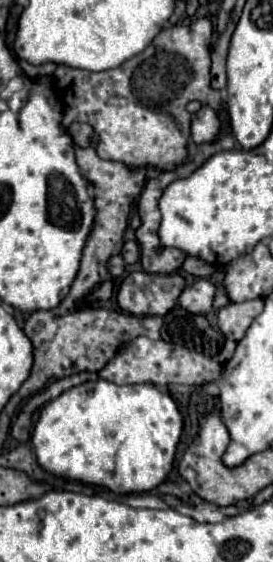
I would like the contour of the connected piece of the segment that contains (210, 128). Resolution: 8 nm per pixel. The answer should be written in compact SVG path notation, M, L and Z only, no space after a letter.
M203 105L193 115L193 121L191 121L191 141L193 143L209 143L209 141L213 141L219 135L219 129L221 129L221 123L219 123L217 113L211 107Z

